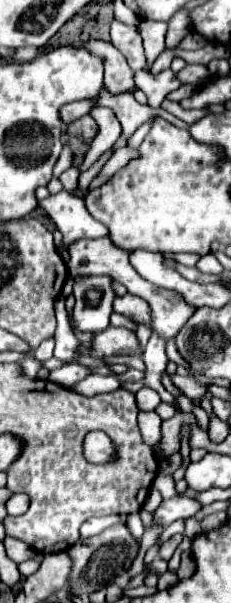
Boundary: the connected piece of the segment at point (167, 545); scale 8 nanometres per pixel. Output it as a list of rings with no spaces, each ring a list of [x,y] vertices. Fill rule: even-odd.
[[[174,534],[170,540],[162,542],[162,546],[160,546],[160,558],[170,560],[172,554],[174,554],[174,550],[176,550],[176,546],[180,544],[180,540],[182,540],[182,534]]]

